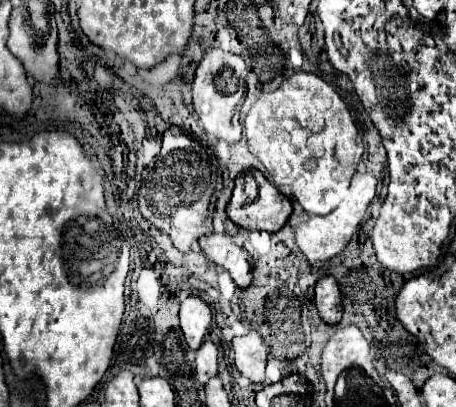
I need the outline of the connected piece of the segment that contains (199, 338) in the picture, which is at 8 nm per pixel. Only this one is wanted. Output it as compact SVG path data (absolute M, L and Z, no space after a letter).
M190 295L180 303L178 319L188 347L196 351L202 345L206 331L210 327L210 319L212 319L210 307L200 297Z

